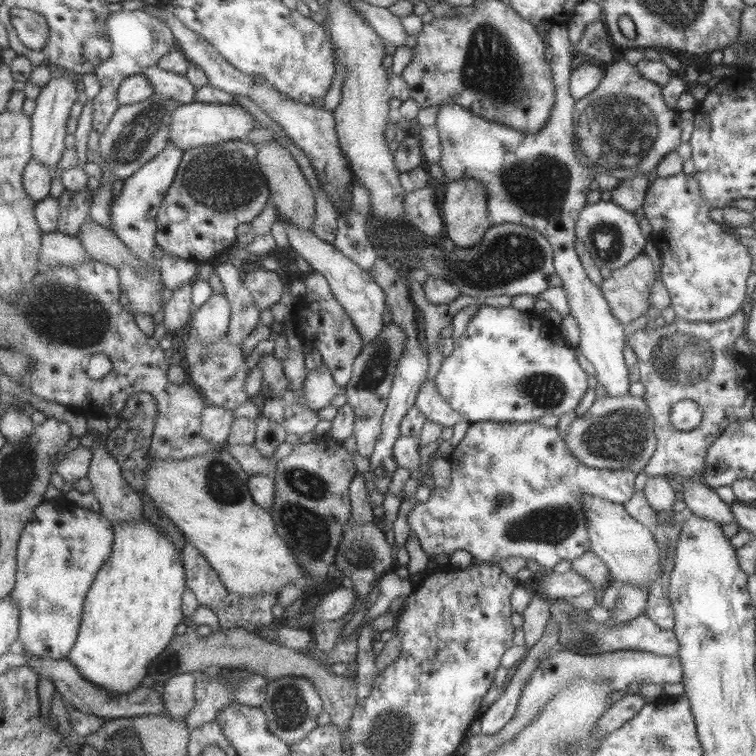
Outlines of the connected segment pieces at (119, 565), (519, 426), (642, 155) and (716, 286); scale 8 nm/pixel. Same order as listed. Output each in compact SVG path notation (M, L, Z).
M145 516L135 522L112 522L112 527L115 531L113 554L99 570L98 578L88 592L82 629L74 650L67 658L89 682L113 694L129 694L147 682L151 664L169 648L179 622L186 622L182 602L188 582L182 550L153 521Z
M479 421L469 423L466 427L463 439L452 448L448 459L450 461L450 483L446 487L435 487L430 491L430 495L425 502L418 502L413 509L407 514L407 520L419 538L421 548L426 553L426 556L435 556L437 554L451 554L454 550L466 550L474 558L474 562L489 562L490 564L498 564L501 558L519 556L525 560L535 560L540 567L550 572L553 566L559 560L572 561L574 558L581 556L584 552L589 550L589 537L586 529L586 518L584 510L582 509L582 502L580 498L590 494L591 496L598 496L614 502L615 504L623 504L631 498L633 492L633 479L635 474L627 470L599 470L589 468L581 464L565 446L564 441L559 438L554 427L545 427L539 425L536 421L518 423L518 422L493 422L493 421Z
M619 59L604 65L604 75L593 92L575 101L575 158L581 166L608 171L616 180L656 169L663 155L681 143L677 109L665 106L662 87L643 78L637 67Z
M679 172L667 178L655 178L645 192L642 204L645 219L651 225L653 246L658 251L661 260L660 279L667 290L675 318L688 321L718 321L740 309L745 294L745 280L754 271L754 264L747 247L740 244L734 235L725 234L718 223L709 218L709 204L699 194L697 180L692 174Z

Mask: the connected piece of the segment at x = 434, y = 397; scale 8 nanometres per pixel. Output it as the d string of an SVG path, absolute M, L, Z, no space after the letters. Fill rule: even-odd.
M429 379L422 386L417 395L416 405L425 414L428 421L444 426L446 433L460 419L460 414L455 412L441 395L438 395L433 379Z

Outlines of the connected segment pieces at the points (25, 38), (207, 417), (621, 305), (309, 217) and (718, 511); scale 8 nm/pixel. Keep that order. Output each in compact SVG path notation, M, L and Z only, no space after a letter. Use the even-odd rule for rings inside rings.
M14 8L12 21L26 47L41 50L50 35L48 20L30 8Z
M208 405L202 414L203 438L207 438L215 446L228 443L236 417L230 409Z
M641 252L625 266L613 269L598 288L611 314L624 326L644 316L649 309L651 288L655 281L653 264Z
M276 139L266 144L258 144L258 146L259 155L257 155L257 160L259 160L261 170L263 170L269 182L271 201L279 215L281 215L281 219L285 219L285 221L289 221L289 223L293 223L297 227L303 227L303 229L309 229L309 231L313 230L315 215L317 215L317 210L315 210L315 205L317 205L315 190L308 182L301 166L295 160L295 156Z
M690 478L690 484L683 487L683 502L693 515L718 522L721 526L734 522L730 505L721 501L715 490L694 483L696 478Z

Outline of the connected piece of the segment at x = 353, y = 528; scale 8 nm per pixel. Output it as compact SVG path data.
M349 521L343 529L338 553L335 555L336 570L340 570L347 578L353 578L357 584L357 592L368 597L374 584L397 566L394 546L389 544L385 532L375 522L354 523Z

